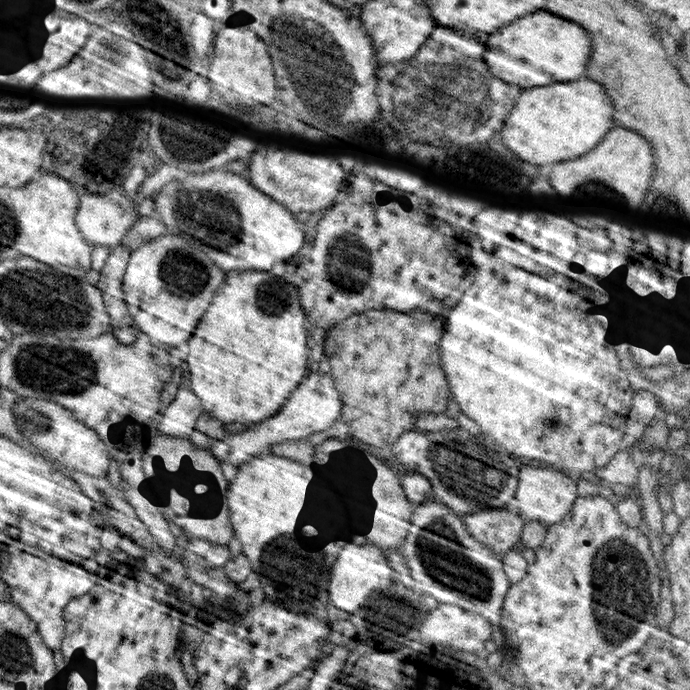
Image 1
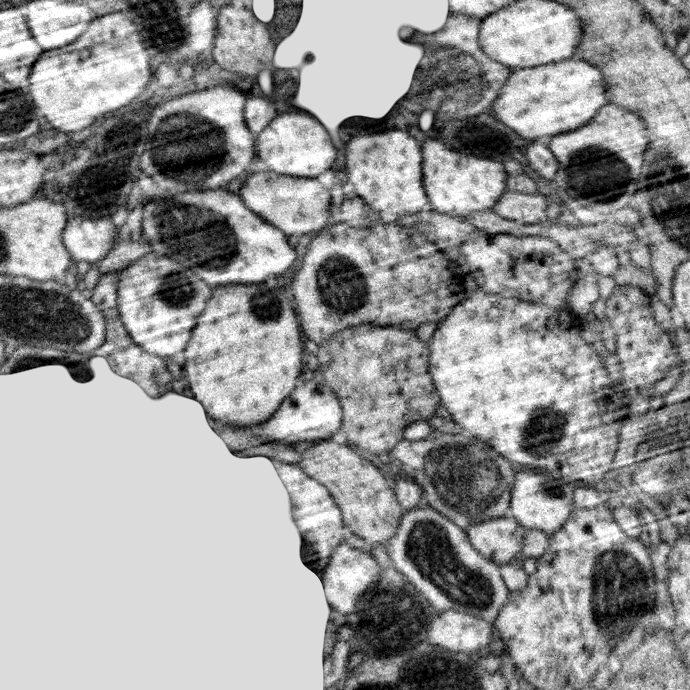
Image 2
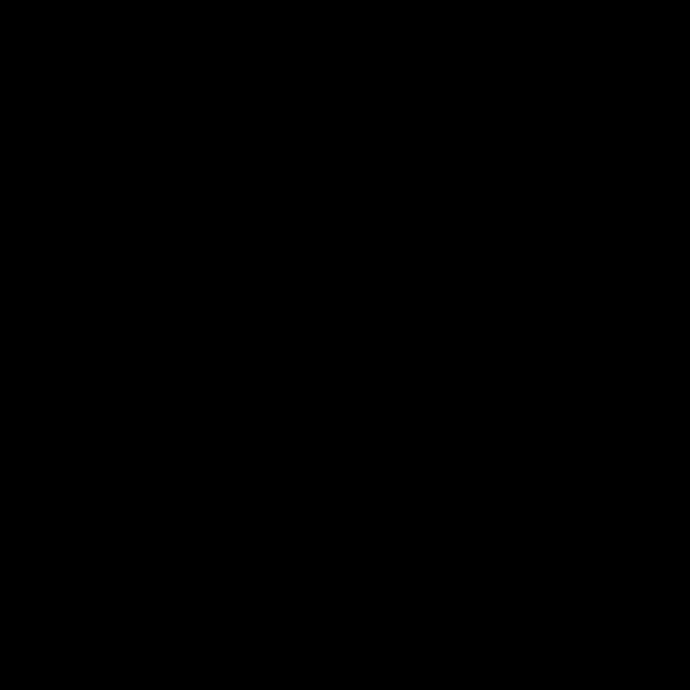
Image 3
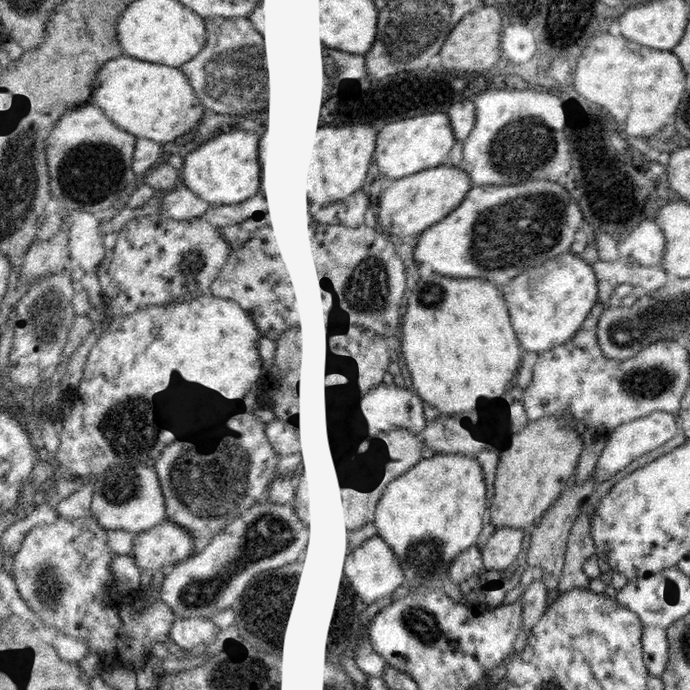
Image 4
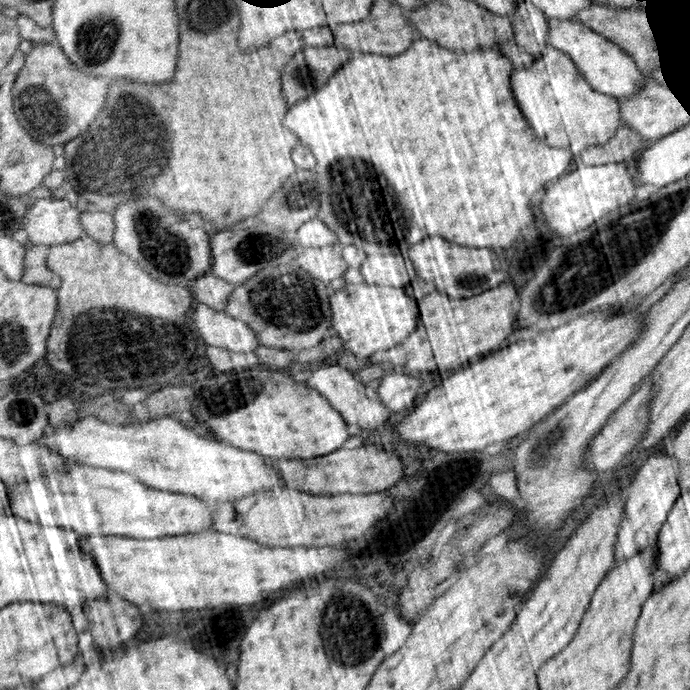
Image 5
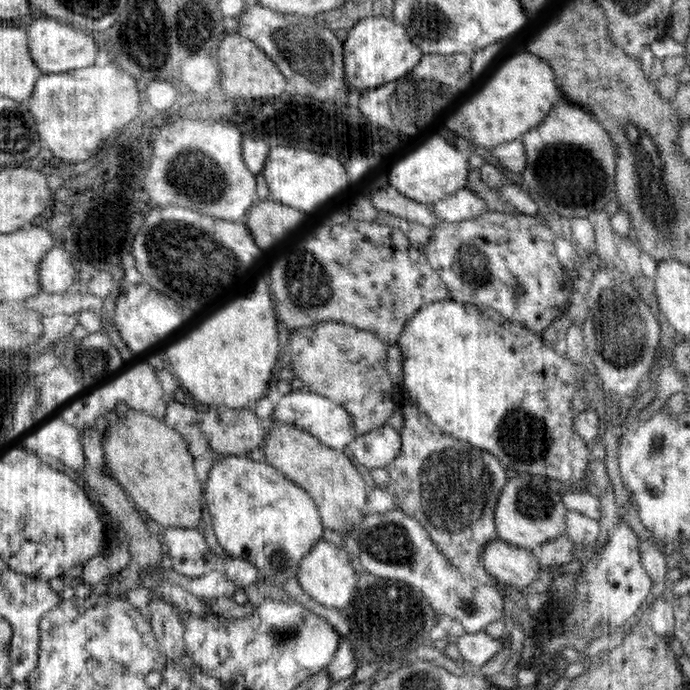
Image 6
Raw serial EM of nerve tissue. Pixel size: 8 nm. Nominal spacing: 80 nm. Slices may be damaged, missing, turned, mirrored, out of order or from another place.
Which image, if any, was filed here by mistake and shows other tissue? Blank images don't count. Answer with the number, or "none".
5

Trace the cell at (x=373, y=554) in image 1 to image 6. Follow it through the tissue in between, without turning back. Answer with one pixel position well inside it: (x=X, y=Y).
(x=326, y=574)

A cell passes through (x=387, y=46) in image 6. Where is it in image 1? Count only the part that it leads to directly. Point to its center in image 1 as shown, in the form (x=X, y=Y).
(x=399, y=25)

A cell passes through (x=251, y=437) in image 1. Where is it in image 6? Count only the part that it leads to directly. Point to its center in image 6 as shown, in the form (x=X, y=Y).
(x=328, y=423)

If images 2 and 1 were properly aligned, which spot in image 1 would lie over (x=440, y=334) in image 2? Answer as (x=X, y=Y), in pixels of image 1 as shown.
(x=443, y=317)

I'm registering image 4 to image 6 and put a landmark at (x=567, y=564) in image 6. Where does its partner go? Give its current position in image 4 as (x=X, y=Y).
(x=95, y=549)

